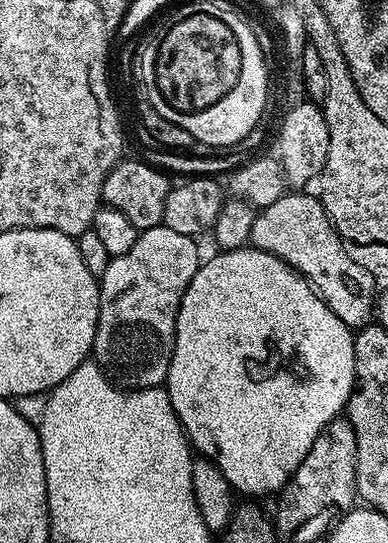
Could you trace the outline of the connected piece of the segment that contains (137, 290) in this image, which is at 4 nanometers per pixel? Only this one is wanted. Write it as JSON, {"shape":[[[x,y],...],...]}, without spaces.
{"shape":[[[163,223],[155,225],[141,232],[134,247],[130,247],[126,255],[114,257],[98,279],[100,310],[91,356],[107,373],[108,380],[121,389],[154,389],[167,382],[178,307],[186,287],[190,287],[190,279],[194,279],[202,264],[200,249],[196,244],[193,238],[178,235],[178,231],[170,231],[170,227]]]}

